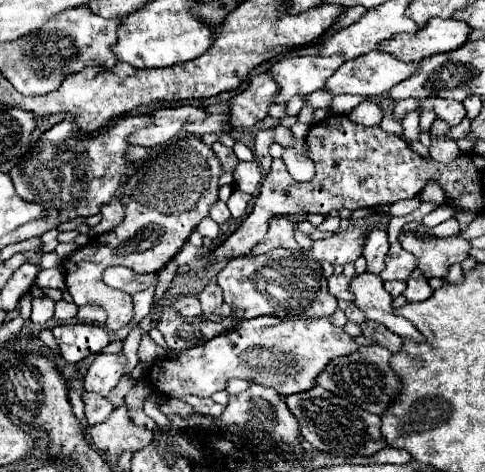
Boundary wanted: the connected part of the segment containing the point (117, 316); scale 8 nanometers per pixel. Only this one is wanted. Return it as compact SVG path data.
M184 137L142 163L128 179L120 199L126 209L122 225L94 237L64 261L66 285L74 303L78 307L102 307L108 315L104 323L106 331L118 331L130 325L134 317L132 296L106 287L100 279L102 273L114 265L128 267L134 273L158 273L188 241L198 223L210 215L210 207L218 201L218 179L222 173L220 159L198 137Z

